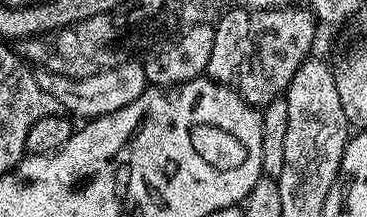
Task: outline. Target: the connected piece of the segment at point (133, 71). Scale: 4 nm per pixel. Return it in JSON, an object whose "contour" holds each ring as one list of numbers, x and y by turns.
{"contour":[[139,60,117,64,105,72,97,72,93,76,84,78,57,76,57,72,35,70,35,79,37,84,41,84,41,88,45,88,45,92,49,96,53,96,53,100,57,100,57,104,68,115,74,116,76,119,79,117,79,120,109,116,109,112,117,112,117,108,125,108,125,104,133,104,133,100,137,100,137,96,141,96,141,92,149,89,143,62]]}

